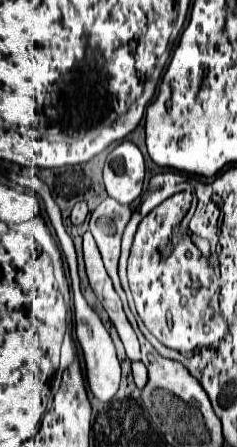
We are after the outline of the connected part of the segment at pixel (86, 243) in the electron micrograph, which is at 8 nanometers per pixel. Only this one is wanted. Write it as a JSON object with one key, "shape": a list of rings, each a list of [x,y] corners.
{"shape":[[[85,232],[83,236],[83,256],[85,256],[85,266],[87,266],[87,276],[89,276],[89,284],[95,292],[95,296],[101,300],[103,308],[107,310],[113,326],[117,328],[119,332],[119,338],[121,342],[125,344],[125,350],[127,350],[127,356],[131,362],[135,360],[141,360],[141,352],[139,352],[139,340],[137,340],[137,334],[135,330],[131,328],[125,312],[123,312],[123,304],[121,304],[121,298],[117,296],[115,288],[113,288],[113,282],[103,266],[103,260],[101,260],[101,254],[99,254],[99,248],[91,236],[91,232]]]}

